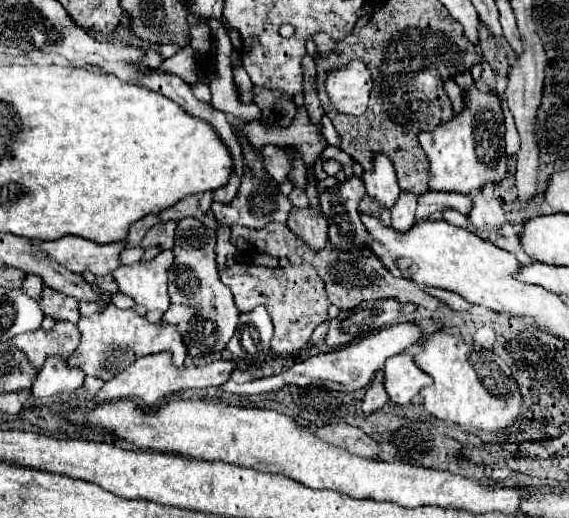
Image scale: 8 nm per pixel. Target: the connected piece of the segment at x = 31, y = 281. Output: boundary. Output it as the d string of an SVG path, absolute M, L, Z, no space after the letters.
M27 276L25 278L25 282L23 282L23 290L31 296L31 298L41 298L41 290L43 290L43 282L41 282L41 278L37 278L37 276Z

